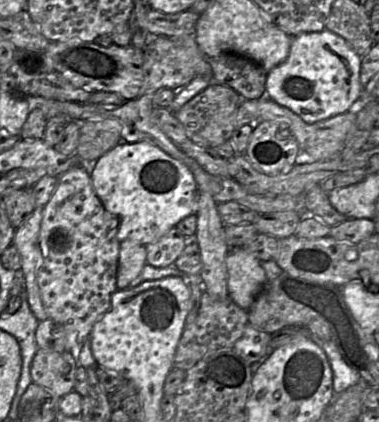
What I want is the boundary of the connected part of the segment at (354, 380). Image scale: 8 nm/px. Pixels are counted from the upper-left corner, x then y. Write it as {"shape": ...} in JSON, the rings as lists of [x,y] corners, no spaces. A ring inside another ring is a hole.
{"shape":[[[310,333],[310,339],[324,351],[328,358],[333,374],[335,394],[340,394],[363,380],[360,373],[345,362],[333,340],[322,340],[312,333]]]}

